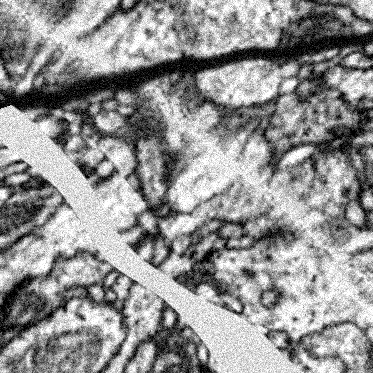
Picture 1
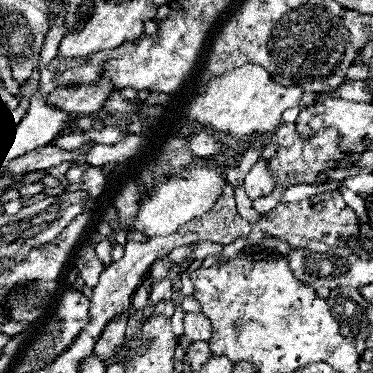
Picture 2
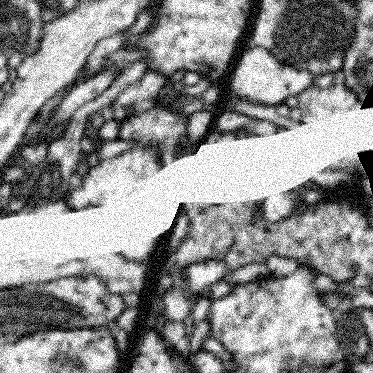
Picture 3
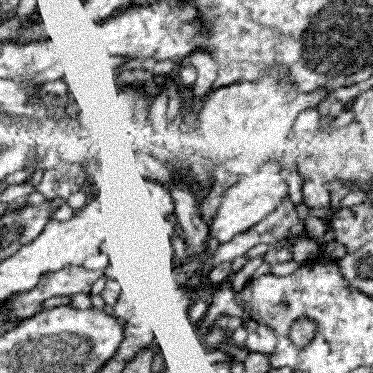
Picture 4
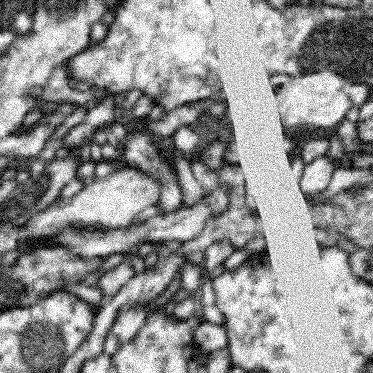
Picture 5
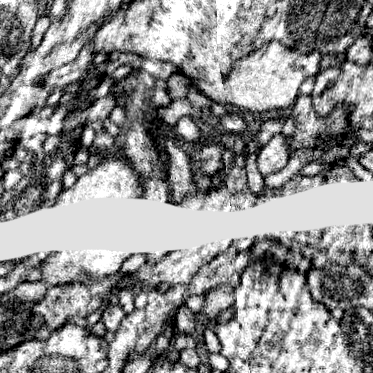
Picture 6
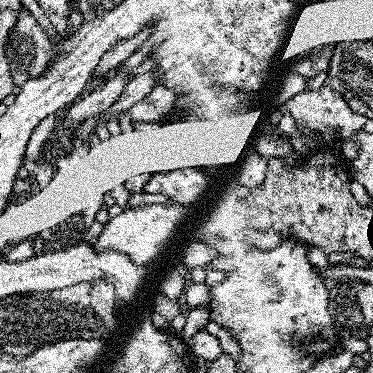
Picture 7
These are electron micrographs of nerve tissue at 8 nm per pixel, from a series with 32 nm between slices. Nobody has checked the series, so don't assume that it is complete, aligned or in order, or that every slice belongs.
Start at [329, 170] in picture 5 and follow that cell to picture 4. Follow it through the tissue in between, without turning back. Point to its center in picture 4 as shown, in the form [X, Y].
[316, 195]

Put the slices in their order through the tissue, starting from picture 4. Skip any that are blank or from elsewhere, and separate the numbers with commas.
4, 1, 2, 6, 5, 3, 7

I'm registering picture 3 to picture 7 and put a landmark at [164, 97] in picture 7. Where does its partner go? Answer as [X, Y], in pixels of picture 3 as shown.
[156, 79]

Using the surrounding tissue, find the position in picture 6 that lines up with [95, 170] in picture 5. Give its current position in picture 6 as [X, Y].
[87, 158]

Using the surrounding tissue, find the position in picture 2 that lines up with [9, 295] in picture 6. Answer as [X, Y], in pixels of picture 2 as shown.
[21, 270]

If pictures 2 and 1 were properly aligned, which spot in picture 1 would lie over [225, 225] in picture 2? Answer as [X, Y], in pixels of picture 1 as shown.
[244, 202]

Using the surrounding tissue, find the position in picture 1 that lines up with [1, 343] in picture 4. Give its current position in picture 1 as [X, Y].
[17, 346]

